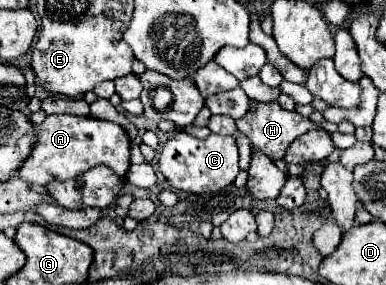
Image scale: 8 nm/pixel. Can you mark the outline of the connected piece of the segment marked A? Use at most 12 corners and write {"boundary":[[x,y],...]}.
{"boundary":[[47,116],[19,168],[29,184],[129,170],[129,136],[93,116]]}

